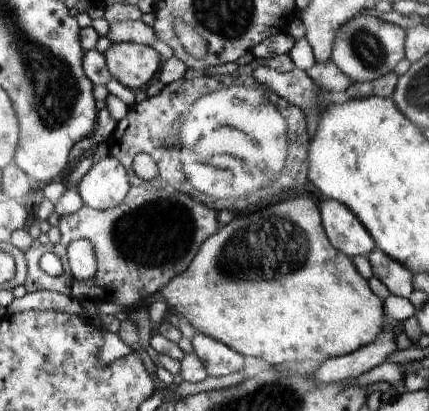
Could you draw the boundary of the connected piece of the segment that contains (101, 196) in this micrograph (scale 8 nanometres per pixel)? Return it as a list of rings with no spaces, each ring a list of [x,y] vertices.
[[[109,156],[94,163],[74,189],[78,191],[84,205],[107,211],[124,201],[130,187],[124,167]]]

